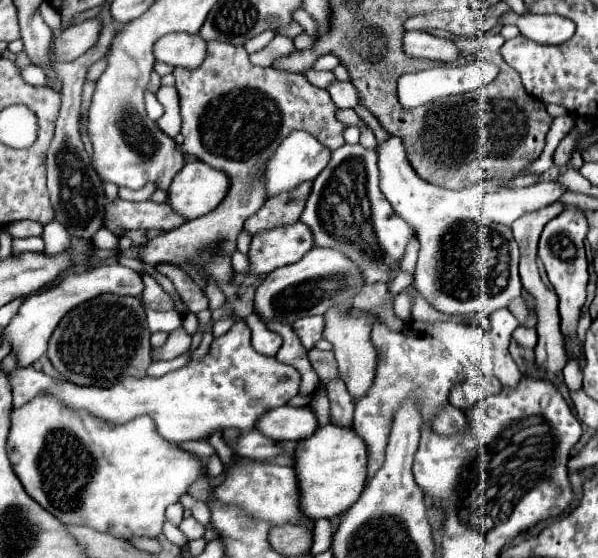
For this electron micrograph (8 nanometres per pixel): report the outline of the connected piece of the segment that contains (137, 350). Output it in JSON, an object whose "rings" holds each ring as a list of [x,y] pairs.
{"rings":[[[100,295],[90,303],[78,305],[52,333],[48,341],[48,359],[60,375],[78,385],[112,387],[128,375],[146,377],[152,363],[152,349],[140,299]]]}

